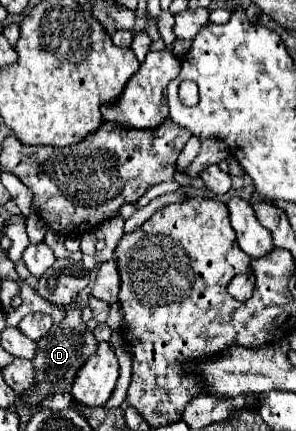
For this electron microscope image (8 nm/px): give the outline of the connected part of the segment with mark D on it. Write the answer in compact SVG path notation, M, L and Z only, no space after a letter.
M71 306L69 310L65 310L63 320L59 324L53 324L51 330L37 340L37 352L31 360L33 368L35 368L35 382L27 392L19 394L21 402L27 408L35 410L35 408L41 408L43 400L47 400L49 396L53 396L57 392L69 392L77 372L97 352L97 346L99 346L99 342L95 340L95 334L81 320L81 308Z

